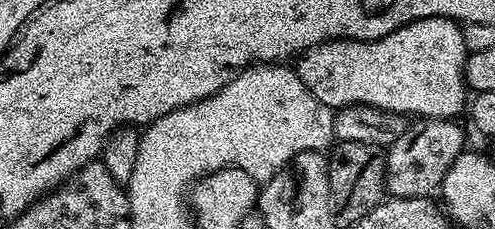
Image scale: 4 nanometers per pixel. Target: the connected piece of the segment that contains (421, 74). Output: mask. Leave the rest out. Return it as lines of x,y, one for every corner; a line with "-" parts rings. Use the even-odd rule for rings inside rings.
448,17
417,19
381,39
372,41
344,41
332,39
306,49
298,58
299,77
333,111
352,107
378,109
384,113
406,115
411,119
429,117
458,118
469,101
469,86
463,76
468,49
463,37
464,26

